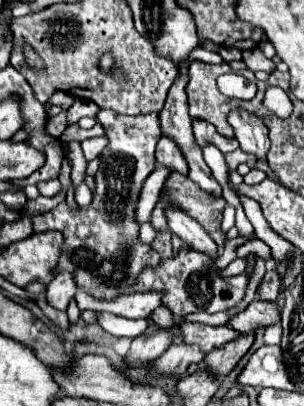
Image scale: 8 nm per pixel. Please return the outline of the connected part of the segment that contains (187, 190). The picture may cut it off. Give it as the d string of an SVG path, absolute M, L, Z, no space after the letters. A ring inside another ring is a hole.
M175 171L169 173L161 191L163 195L159 195L159 201L151 213L151 225L155 227L157 233L169 231L165 209L169 205L175 205L185 213L189 213L209 233L209 237L217 245L225 241L225 235L221 233L222 213L226 206L225 199L209 197L189 177L175 173Z

